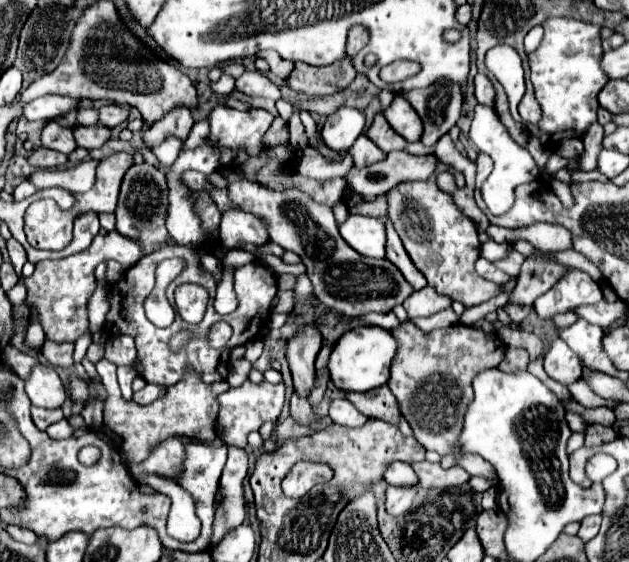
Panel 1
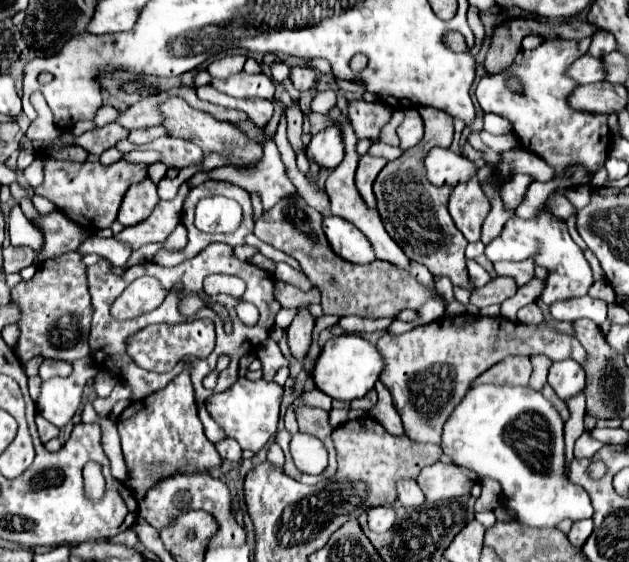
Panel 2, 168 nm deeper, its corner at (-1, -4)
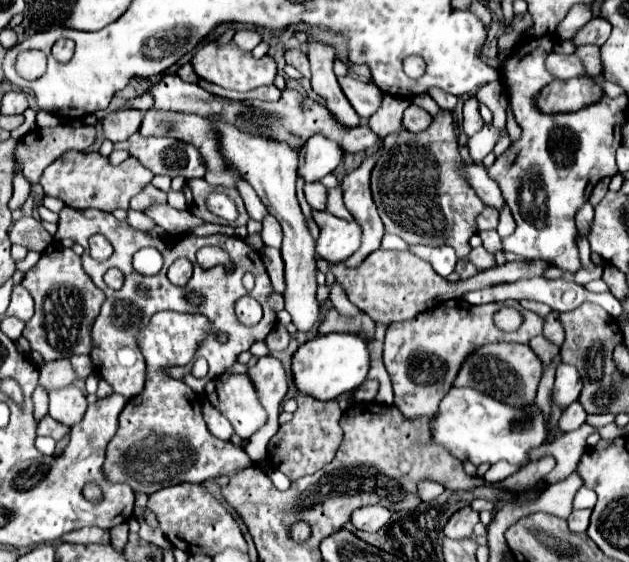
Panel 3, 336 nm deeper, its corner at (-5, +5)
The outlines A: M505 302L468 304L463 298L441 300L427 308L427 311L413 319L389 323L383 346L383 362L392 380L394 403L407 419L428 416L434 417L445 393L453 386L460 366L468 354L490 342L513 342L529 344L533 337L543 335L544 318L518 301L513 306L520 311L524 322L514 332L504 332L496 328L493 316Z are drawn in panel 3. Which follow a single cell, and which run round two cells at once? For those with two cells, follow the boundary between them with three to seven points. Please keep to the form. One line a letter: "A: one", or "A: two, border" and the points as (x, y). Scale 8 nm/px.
A: one

